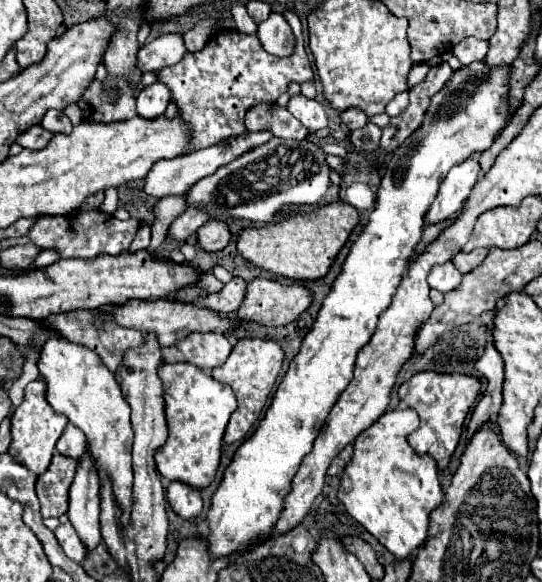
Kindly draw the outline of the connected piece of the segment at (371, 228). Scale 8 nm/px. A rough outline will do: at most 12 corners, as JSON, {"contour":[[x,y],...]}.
{"contour":[[461,66],[375,210],[207,514],[211,556],[271,534],[425,222],[457,214],[511,116]]}

